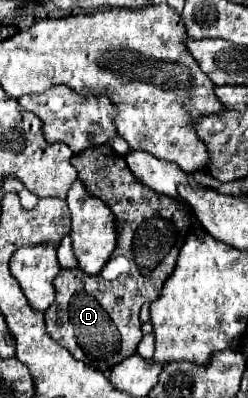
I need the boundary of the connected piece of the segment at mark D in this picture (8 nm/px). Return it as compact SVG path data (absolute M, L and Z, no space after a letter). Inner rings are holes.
M107 146L83 150L83 154L75 154L71 158L71 164L77 168L87 190L107 202L107 206L113 210L119 222L117 240L121 250L123 242L131 242L131 246L125 246L129 260L133 260L133 240L139 230L139 266L131 266L127 276L119 276L111 282L103 280L99 274L91 276L79 268L61 270L53 282L57 298L45 312L45 324L51 338L65 346L77 360L83 360L87 366L105 372L123 358L135 354L137 344L143 338L139 310L145 302L159 298L163 282L173 272L179 248L191 230L191 208L175 198L147 190L147 186L143 186L143 182L131 174L125 158L119 158L115 150L111 152ZM109 320L113 322L115 330L109 330ZM73 338L79 350L73 348Z

